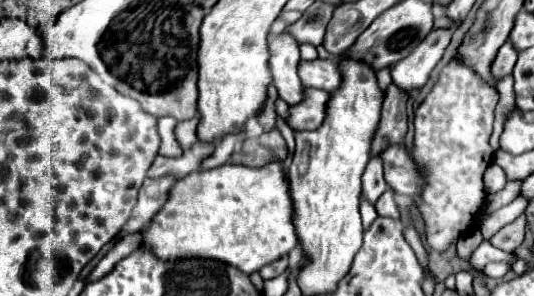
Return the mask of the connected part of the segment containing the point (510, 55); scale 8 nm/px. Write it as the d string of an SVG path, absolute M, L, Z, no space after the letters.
M505 43L501 49L499 49L499 53L497 53L497 59L493 61L493 75L497 77L497 79L501 79L501 77L505 77L505 75L509 75L511 71L513 71L513 67L515 67L515 61L517 61L517 49L513 47L513 43Z

